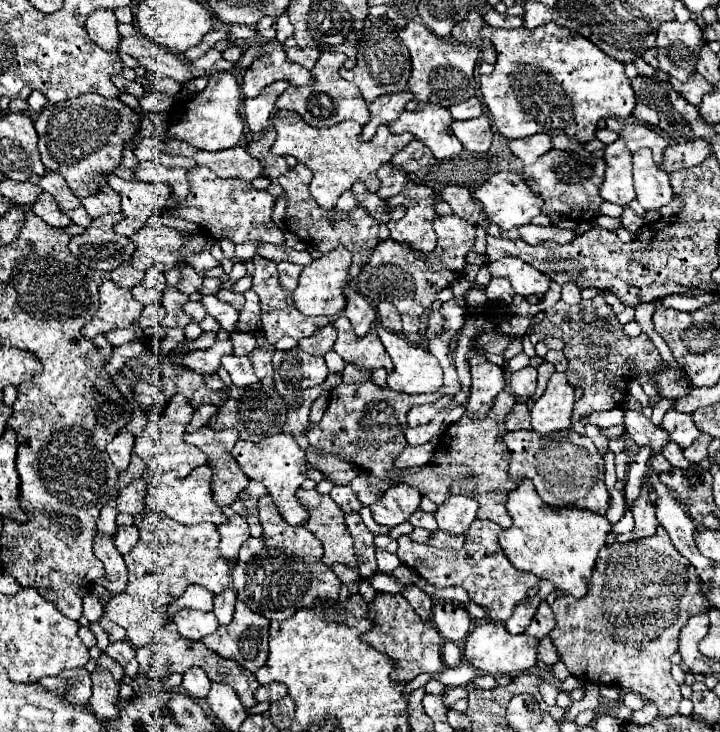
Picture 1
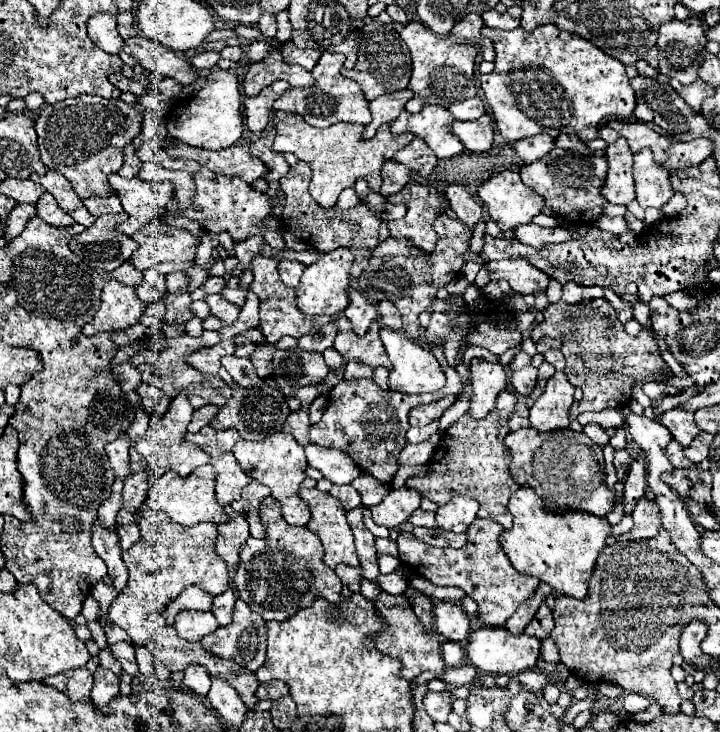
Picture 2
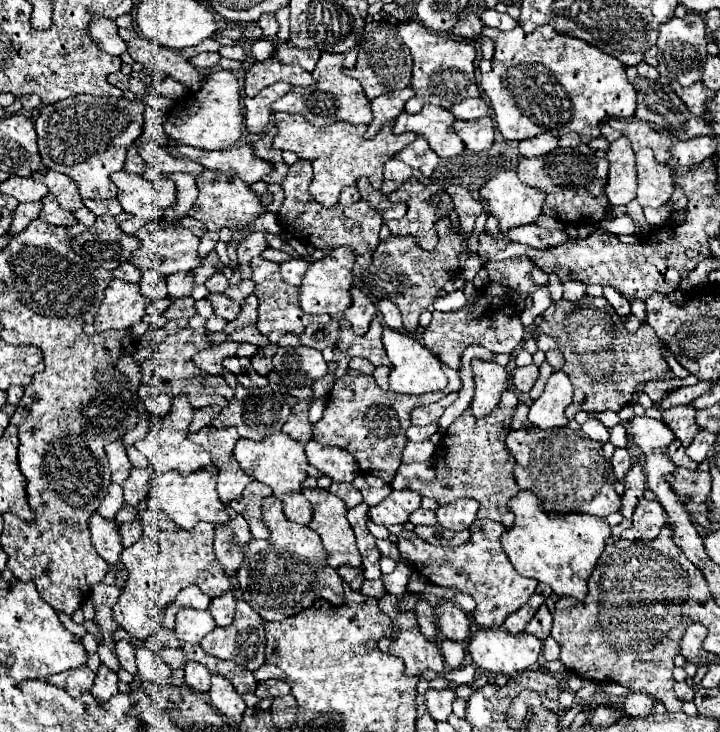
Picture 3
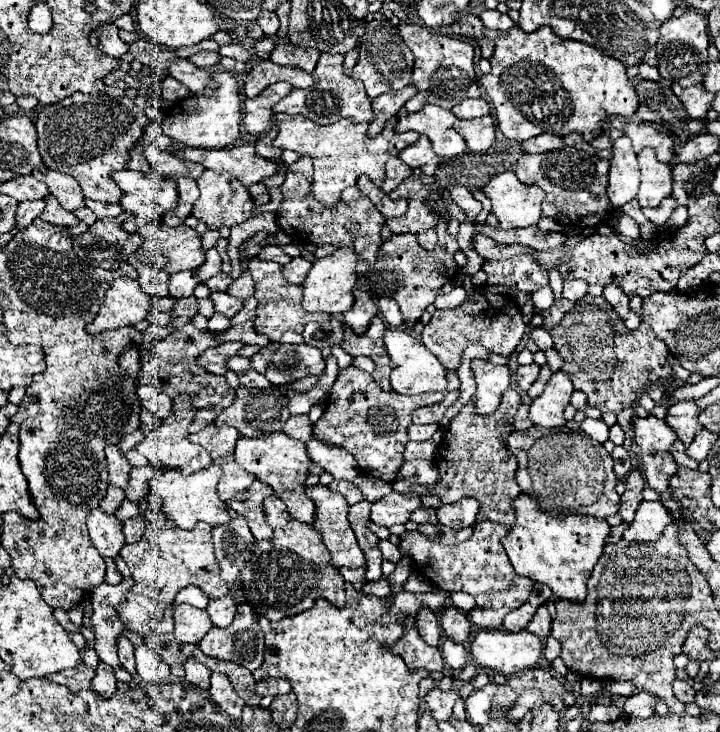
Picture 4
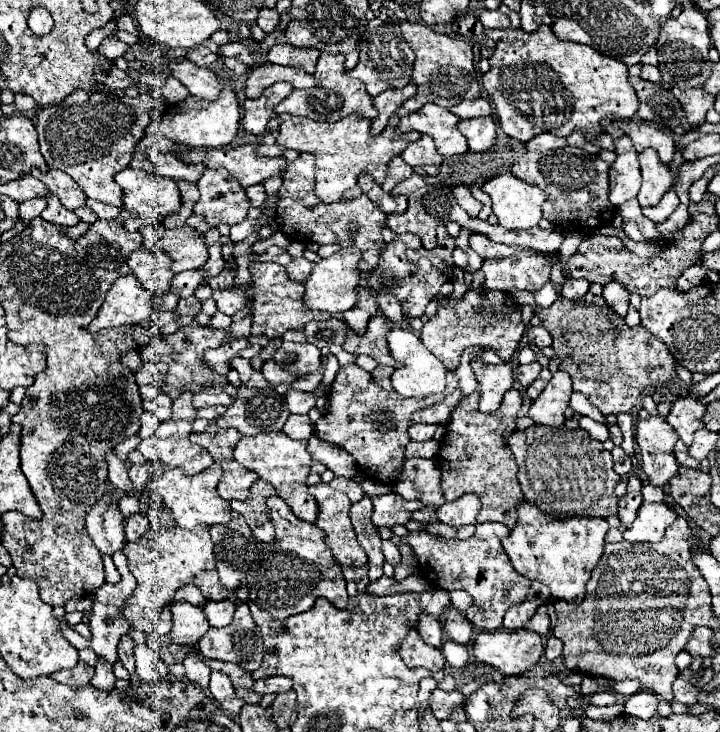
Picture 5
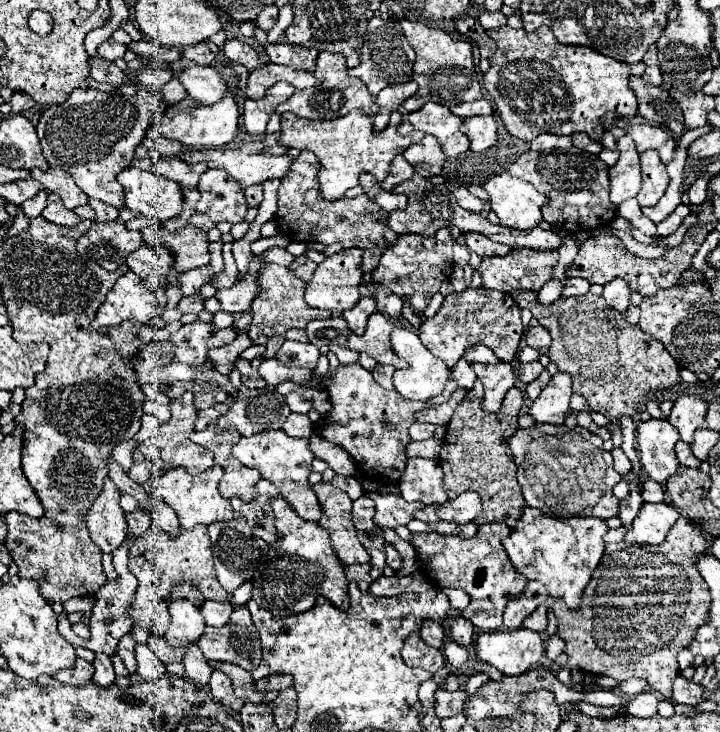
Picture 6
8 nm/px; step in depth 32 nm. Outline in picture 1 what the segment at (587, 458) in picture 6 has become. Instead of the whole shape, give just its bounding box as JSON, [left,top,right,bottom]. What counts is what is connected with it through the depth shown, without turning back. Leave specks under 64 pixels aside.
[504,430,608,514]

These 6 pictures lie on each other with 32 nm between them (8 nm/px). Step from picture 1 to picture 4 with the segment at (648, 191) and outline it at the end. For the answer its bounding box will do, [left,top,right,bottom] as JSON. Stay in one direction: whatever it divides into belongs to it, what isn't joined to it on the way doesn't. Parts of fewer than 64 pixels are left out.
[638,148,672,208]

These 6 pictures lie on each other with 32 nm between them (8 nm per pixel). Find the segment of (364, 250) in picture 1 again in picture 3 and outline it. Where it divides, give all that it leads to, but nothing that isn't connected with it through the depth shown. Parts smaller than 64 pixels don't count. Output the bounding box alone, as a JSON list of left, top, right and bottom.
[278,160,380,264]

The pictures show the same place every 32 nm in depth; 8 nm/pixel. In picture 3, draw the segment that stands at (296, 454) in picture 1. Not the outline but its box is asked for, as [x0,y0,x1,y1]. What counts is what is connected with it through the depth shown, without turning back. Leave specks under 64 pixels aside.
[234,432,312,524]

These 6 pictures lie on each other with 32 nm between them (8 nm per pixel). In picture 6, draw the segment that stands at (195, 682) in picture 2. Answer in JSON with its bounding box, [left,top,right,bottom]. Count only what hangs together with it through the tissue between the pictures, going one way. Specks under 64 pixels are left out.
[182,642,212,686]

